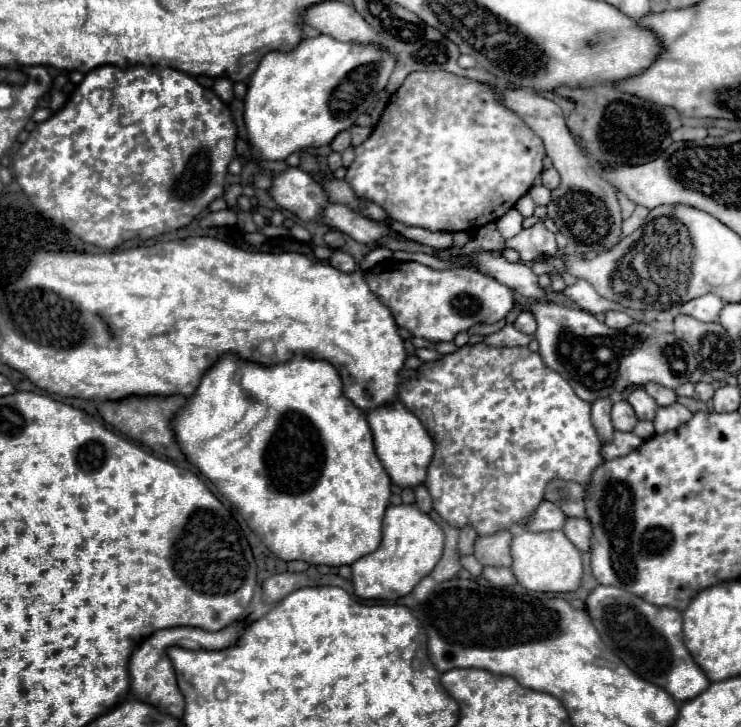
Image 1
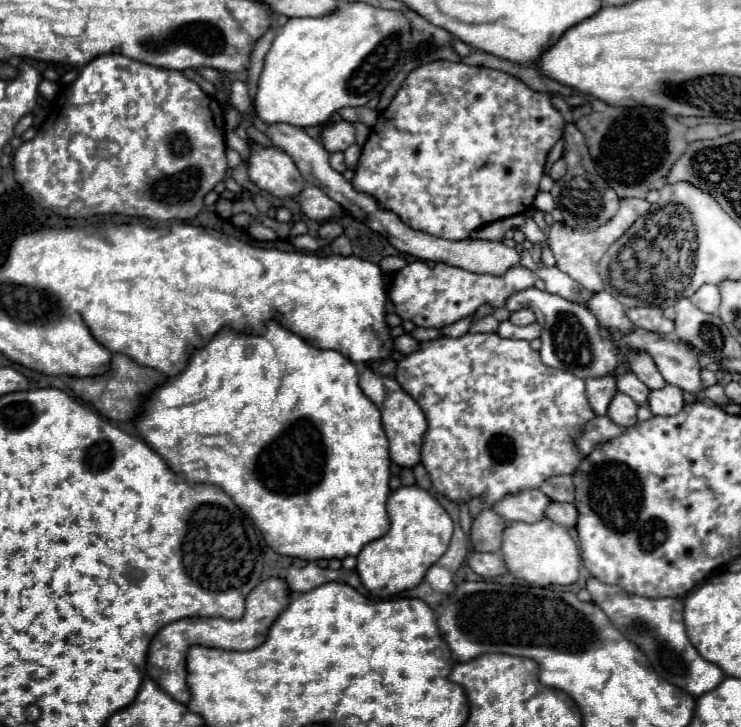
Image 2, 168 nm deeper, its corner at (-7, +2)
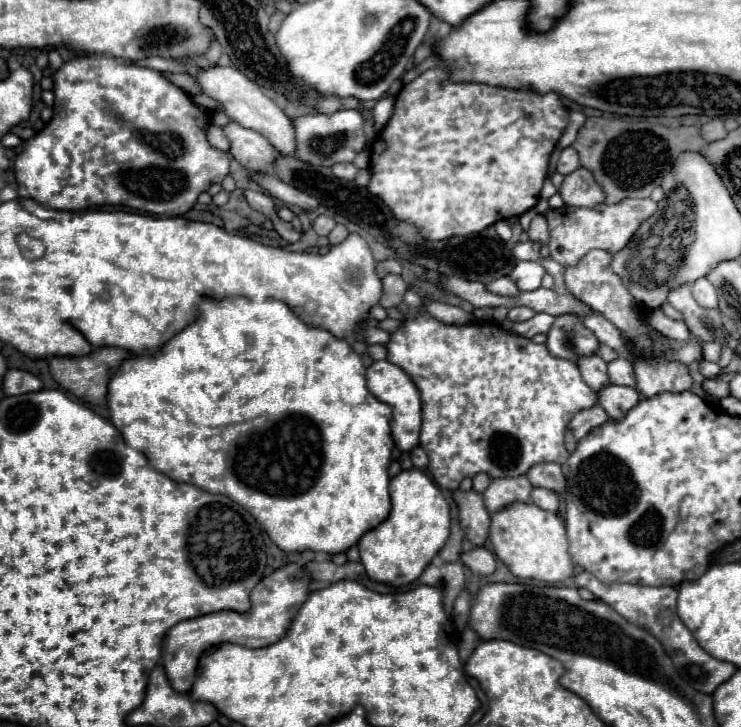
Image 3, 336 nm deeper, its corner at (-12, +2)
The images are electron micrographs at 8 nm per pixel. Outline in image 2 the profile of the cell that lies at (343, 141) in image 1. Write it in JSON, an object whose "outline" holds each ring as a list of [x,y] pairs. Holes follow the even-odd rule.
{"outline":[[[335,122],[333,126],[329,126],[325,130],[325,136],[323,136],[323,146],[327,148],[327,152],[343,152],[347,150],[351,144],[355,142],[355,128],[351,122]]]}

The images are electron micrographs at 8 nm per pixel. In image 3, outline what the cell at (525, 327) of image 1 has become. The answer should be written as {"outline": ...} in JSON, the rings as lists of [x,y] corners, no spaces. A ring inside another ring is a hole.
{"outline":[[[516,306],[516,308],[510,308],[510,310],[508,310],[508,320],[510,320],[510,322],[526,322],[526,320],[530,320],[534,314],[536,314],[536,312],[534,312],[532,308],[528,308],[528,306]]]}

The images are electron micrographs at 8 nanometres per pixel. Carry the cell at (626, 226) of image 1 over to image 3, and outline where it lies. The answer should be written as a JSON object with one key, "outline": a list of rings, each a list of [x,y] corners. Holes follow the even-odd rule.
{"outline":[[[628,198],[612,206],[596,204],[596,208],[568,208],[568,206],[560,210],[550,208],[546,212],[548,232],[550,232],[550,242],[548,242],[550,256],[562,266],[574,266],[586,252],[594,248],[602,248],[616,254],[628,244],[628,240],[634,236],[638,226],[656,212],[656,208],[658,208],[656,202],[652,202],[650,198],[642,198],[642,200]]]}

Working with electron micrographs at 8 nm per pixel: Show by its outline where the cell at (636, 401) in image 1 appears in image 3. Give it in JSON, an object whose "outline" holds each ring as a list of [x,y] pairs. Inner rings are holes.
{"outline":[[[616,358],[616,360],[608,362],[608,380],[610,380],[610,384],[620,384],[620,386],[636,386],[634,368],[632,368],[630,360]]]}

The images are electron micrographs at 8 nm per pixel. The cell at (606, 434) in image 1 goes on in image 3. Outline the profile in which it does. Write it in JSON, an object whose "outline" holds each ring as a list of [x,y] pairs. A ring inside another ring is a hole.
{"outline":[[[598,354],[584,356],[584,360],[576,360],[576,364],[578,364],[578,370],[582,372],[584,382],[586,382],[594,392],[598,392],[600,388],[608,386],[606,362],[604,362]]]}

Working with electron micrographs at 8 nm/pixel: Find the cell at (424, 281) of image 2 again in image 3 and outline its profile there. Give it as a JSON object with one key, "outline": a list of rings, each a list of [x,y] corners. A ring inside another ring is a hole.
{"outline":[[[518,262],[510,272],[510,278],[520,290],[536,290],[540,288],[544,274],[546,270],[538,262]]]}

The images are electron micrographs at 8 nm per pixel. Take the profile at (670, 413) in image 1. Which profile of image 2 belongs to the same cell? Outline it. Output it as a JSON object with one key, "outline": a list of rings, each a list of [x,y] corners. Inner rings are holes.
{"outline":[[[675,386],[651,390],[649,394],[649,408],[655,416],[675,416],[675,412],[683,410],[683,404],[685,404],[683,390]]]}

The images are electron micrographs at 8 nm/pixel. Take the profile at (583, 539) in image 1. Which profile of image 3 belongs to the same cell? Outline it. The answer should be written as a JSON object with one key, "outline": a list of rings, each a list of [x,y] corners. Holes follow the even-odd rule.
{"outline":[[[532,488],[532,502],[550,512],[560,510],[560,498],[556,496],[556,492],[552,492],[548,488]]]}

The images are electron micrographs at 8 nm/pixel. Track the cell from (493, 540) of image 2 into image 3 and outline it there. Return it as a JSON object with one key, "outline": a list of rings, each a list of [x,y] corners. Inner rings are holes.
{"outline":[[[454,490],[452,492],[454,502],[458,506],[458,518],[460,526],[466,532],[466,538],[474,546],[482,546],[488,540],[488,526],[490,526],[490,514],[482,502],[482,496],[474,490]]]}

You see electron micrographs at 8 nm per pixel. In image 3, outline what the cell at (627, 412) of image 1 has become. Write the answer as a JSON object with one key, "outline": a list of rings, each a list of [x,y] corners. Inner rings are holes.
{"outline":[[[608,384],[606,388],[598,390],[598,404],[608,412],[612,420],[624,418],[626,412],[638,404],[638,400],[640,400],[638,390],[630,386]]]}

